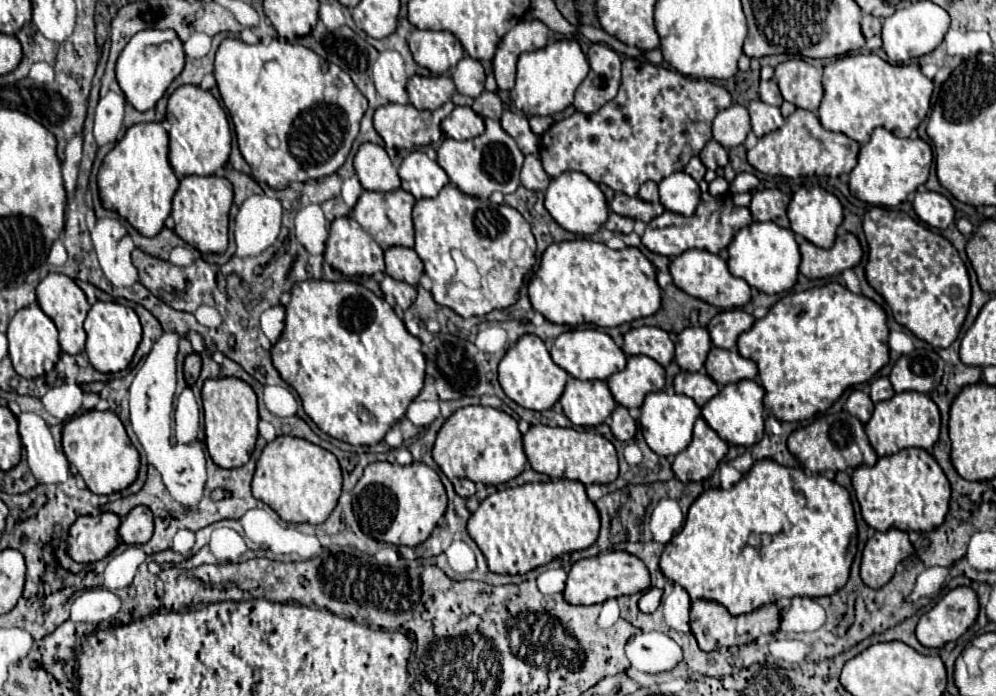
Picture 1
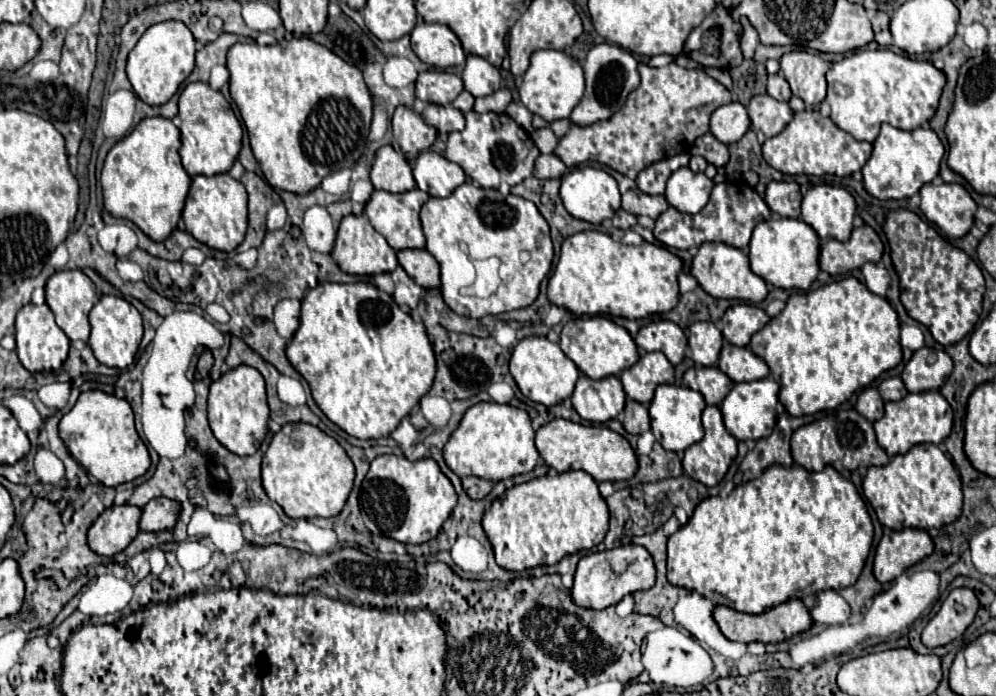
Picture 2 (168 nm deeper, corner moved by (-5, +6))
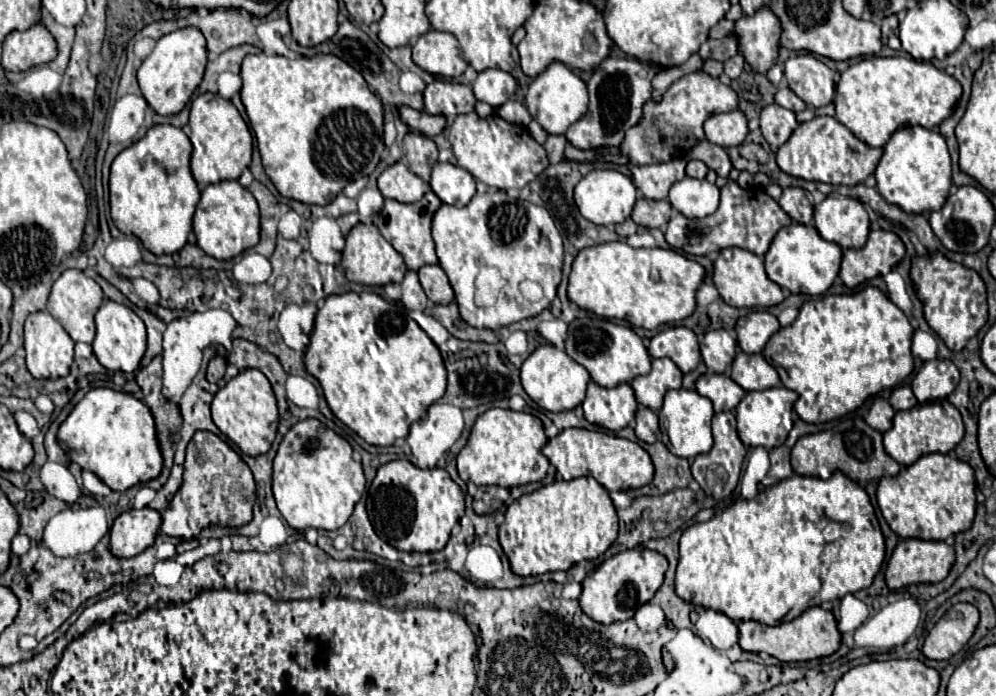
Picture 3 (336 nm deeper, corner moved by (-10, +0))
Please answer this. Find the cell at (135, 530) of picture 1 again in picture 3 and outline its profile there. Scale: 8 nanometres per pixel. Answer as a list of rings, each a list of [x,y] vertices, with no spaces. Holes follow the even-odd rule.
[[[197,431],[187,447],[183,487],[161,513],[163,521],[159,531],[169,537],[193,539],[207,525],[239,527],[251,519],[253,503],[255,481],[247,463],[221,437],[209,431]]]

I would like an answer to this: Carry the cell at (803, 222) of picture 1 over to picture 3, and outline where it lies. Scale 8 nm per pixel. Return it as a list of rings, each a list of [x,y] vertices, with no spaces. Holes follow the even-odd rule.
[[[829,195],[821,203],[815,205],[813,211],[813,223],[819,235],[825,241],[833,241],[843,249],[859,249],[867,241],[869,235],[869,215],[867,209],[859,199],[853,197],[839,197],[839,195]]]

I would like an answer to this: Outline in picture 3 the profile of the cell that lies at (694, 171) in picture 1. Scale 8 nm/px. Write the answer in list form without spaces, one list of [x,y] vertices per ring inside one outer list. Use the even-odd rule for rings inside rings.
[[[689,161],[687,163],[687,175],[695,177],[695,179],[703,179],[707,175],[707,165],[703,161]]]

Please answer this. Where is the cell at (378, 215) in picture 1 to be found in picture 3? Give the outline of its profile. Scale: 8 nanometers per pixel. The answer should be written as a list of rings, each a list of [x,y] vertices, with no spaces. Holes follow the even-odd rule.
[[[427,191],[423,199],[415,203],[399,203],[393,199],[385,199],[385,207],[375,217],[375,225],[379,227],[379,233],[395,247],[395,251],[403,257],[405,265],[411,271],[417,271],[421,265],[427,263],[437,263],[435,245],[431,239],[431,219],[439,207],[441,207],[439,197],[433,191]]]

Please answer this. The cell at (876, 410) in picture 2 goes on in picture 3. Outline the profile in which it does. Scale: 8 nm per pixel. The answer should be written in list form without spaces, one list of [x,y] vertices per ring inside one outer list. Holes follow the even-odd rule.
[[[877,397],[877,399],[871,403],[865,421],[867,421],[871,427],[875,427],[877,431],[883,433],[883,431],[887,431],[887,429],[891,427],[893,415],[895,415],[895,411],[893,411],[893,407],[889,405],[889,401]]]

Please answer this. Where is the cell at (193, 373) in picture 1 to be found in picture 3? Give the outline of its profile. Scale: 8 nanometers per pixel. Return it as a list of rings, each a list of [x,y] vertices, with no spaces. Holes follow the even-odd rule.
[[[215,355],[211,361],[209,361],[209,367],[207,367],[207,381],[209,383],[217,383],[223,373],[225,373],[225,367],[227,367],[227,361],[219,355]]]

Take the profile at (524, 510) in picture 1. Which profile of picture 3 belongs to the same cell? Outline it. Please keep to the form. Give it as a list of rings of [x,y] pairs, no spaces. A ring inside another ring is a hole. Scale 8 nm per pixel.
[[[577,477],[571,481],[553,481],[533,493],[521,495],[505,511],[505,521],[499,525],[499,543],[509,559],[511,571],[519,577],[543,575],[549,571],[567,571],[583,559],[597,559],[617,539],[617,513],[609,491],[593,477]]]

